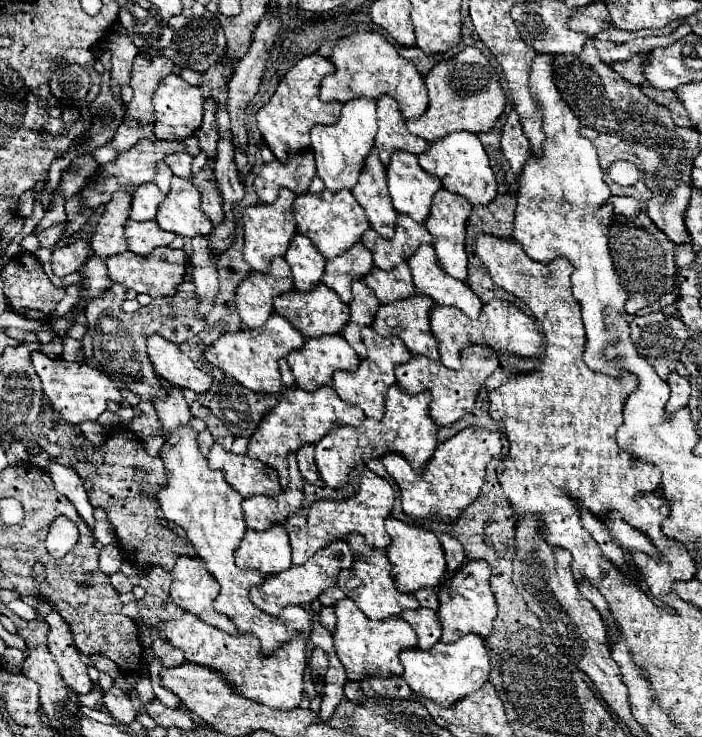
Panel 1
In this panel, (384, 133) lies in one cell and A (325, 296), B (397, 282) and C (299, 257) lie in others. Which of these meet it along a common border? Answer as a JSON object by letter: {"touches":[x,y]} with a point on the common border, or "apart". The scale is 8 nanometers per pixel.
{"A":"apart","B":"apart","C":"apart"}

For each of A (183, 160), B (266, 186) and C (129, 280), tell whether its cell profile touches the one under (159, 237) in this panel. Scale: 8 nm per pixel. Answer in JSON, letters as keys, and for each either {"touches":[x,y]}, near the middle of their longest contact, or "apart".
{"A":"apart","B":"apart","C":{"touches":[149,254]}}

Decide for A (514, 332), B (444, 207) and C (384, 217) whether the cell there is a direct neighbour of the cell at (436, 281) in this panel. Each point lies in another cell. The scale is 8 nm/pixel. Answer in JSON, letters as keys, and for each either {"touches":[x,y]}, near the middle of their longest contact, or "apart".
{"A":{"touches":[461,311]},"B":{"touches":[443,268]},"C":"apart"}

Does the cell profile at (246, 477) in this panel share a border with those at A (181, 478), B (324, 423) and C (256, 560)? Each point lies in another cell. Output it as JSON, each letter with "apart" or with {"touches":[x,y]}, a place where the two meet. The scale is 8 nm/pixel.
{"A":{"touches":[224,479]},"B":{"touches":[267,467]},"C":"apart"}

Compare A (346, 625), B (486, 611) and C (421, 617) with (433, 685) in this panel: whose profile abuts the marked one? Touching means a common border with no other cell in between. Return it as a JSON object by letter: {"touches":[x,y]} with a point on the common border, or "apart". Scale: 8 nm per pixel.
{"A":{"touches":[400,659]},"B":{"touches":[463,636]},"C":{"touches":[428,649]}}

